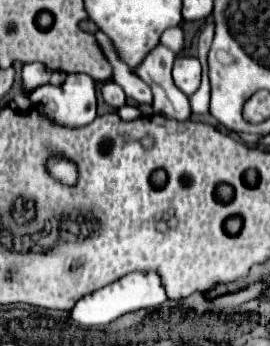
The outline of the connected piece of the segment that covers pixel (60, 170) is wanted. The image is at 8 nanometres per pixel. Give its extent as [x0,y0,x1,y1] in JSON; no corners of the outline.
[48,158,76,186]

